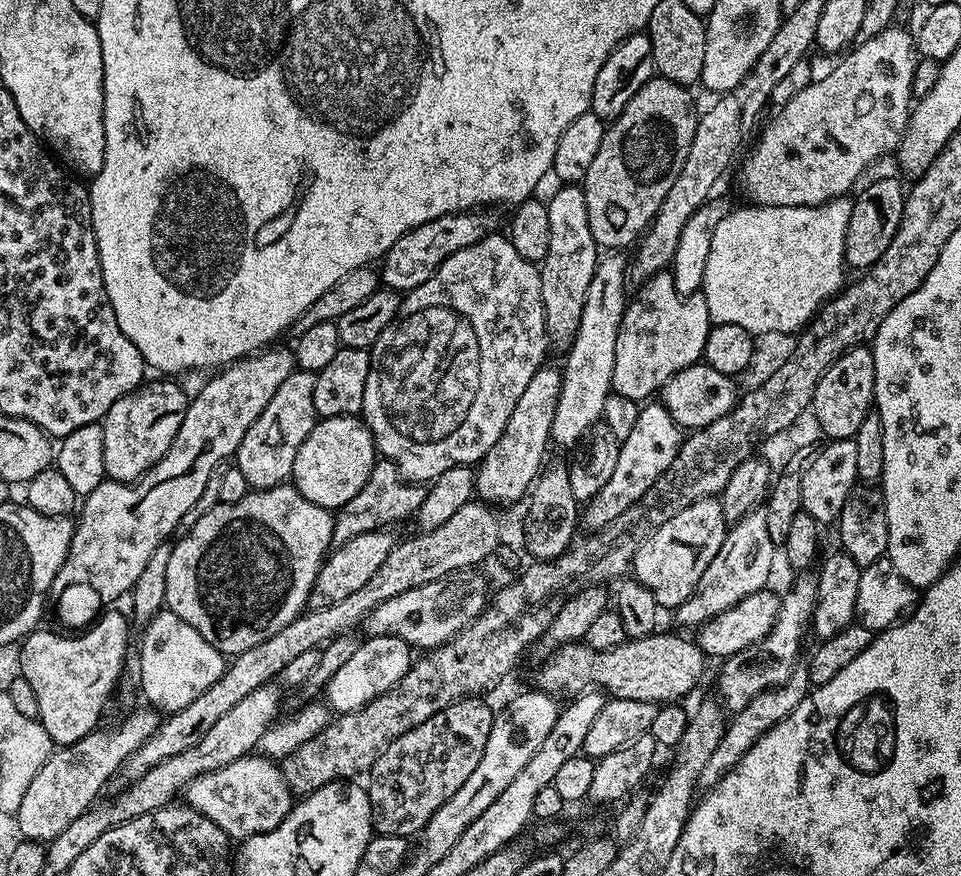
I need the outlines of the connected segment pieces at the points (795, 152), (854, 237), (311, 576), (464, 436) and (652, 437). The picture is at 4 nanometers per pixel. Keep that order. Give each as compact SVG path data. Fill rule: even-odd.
M889 26L886 31L860 42L864 44L857 43L840 58L845 60L838 61L836 68L830 69L821 80L820 77L813 79L812 84L778 108L777 116L764 129L759 129L760 137L758 132L752 153L743 157L744 165L740 168L740 188L752 199L749 201L753 205L766 208L818 206L827 200L847 197L857 187L856 179L864 168L870 167L879 156L899 149L914 104L912 83L918 53L913 33L896 27Z
M892 176L872 180L864 189L862 188L855 193L852 200L850 222L846 226L844 262L849 269L867 270L874 266L874 262L878 262L878 258L882 258L882 254L886 254L886 246L890 246L890 242L894 242L894 234L898 234L906 188Z
M288 482L273 488L249 491L248 496L242 498L242 502L214 505L208 513L203 514L202 518L198 518L198 522L194 522L194 526L189 532L185 532L179 537L180 541L177 539L173 543L170 563L166 565L166 598L164 603L167 611L178 614L178 618L182 618L182 622L194 626L194 630L198 630L198 634L202 634L202 638L206 642L210 642L210 646L214 646L228 658L250 650L250 646L258 646L258 642L266 642L266 638L274 638L274 634L278 634L278 630L282 630L282 626L290 626L290 622L294 622L294 618L309 607L308 599L312 593L312 587L318 578L321 566L324 565L325 559L333 547L333 519L333 513L329 509L314 506L314 502L302 498L300 491Z
M493 234L483 236L474 246L466 246L466 250L458 250L458 254L450 254L438 270L422 286L413 288L400 301L400 315L382 330L378 342L373 344L370 351L370 378L366 378L366 398L362 419L372 431L372 437L376 443L376 451L381 457L390 462L404 475L404 479L413 482L431 482L451 468L463 468L465 466L479 465L481 458L502 438L502 430L506 430L506 422L510 422L510 414L514 414L514 406L522 390L530 383L530 378L545 363L544 351L549 351L550 345L544 333L544 307L542 306L542 282L540 281L540 269L529 260L523 260L514 250L507 235Z
M648 402L643 405L638 414L638 423L634 426L634 431L630 438L626 438L620 446L618 462L614 465L614 474L610 474L606 486L598 494L594 494L592 500L587 501L585 510L582 512L582 524L588 530L599 530L605 528L618 514L630 510L650 486L664 473L666 466L674 462L682 443L682 429L679 424L670 418L670 414L665 410L663 403ZM656 403L656 404L652 404Z

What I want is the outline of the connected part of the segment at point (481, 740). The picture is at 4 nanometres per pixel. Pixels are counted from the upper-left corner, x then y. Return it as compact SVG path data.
M480 698L454 702L446 706L446 710L438 710L434 718L426 718L422 726L414 726L414 730L406 730L406 734L394 738L394 742L378 754L366 776L372 826L377 833L415 837L424 831L434 810L454 798L458 786L462 786L474 766L482 762L486 738L490 738L494 708L484 702Z

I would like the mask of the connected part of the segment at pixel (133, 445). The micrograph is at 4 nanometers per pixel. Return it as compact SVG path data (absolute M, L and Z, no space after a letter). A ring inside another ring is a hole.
M149 379L130 394L118 398L103 418L104 474L109 480L130 484L142 473L149 472L162 454L170 450L174 434L178 434L178 426L182 426L182 418L186 418L189 393L184 393L183 386L172 381L175 379L156 379L160 380Z

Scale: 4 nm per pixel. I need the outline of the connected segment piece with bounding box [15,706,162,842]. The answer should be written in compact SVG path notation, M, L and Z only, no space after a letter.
M151 706L143 707L134 709L117 728L106 729L105 727L103 730L91 732L86 734L86 738L82 738L78 744L66 744L53 751L46 765L42 766L34 780L30 782L30 787L26 790L26 795L22 798L22 803L15 813L23 839L50 842L58 838L58 834L62 834L62 830L66 830L66 826L70 826L74 818L78 818L97 803L96 795L103 790L104 783L107 780L109 783L126 762L126 758L130 758L130 754L134 754L158 730L162 719L161 713Z

